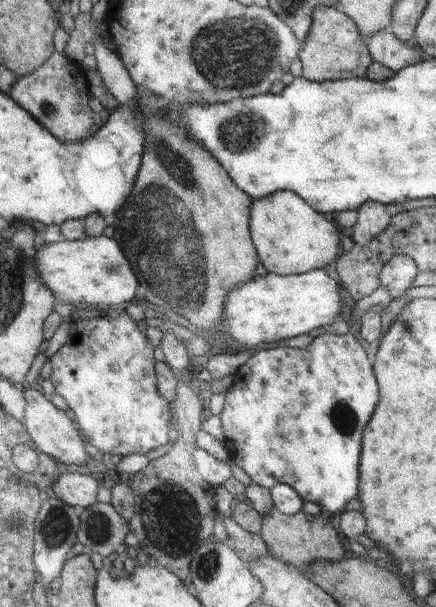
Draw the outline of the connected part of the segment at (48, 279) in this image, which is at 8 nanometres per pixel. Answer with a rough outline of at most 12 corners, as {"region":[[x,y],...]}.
{"region":[[103,234],[40,243],[35,264],[64,303],[136,298],[126,254]]}

